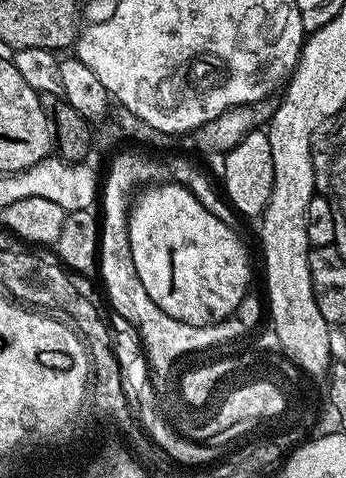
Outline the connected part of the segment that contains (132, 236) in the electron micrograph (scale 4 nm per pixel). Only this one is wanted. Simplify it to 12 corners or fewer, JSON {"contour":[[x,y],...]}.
{"contour":[[182,184],[131,204],[129,244],[159,310],[236,313],[249,252]]}

